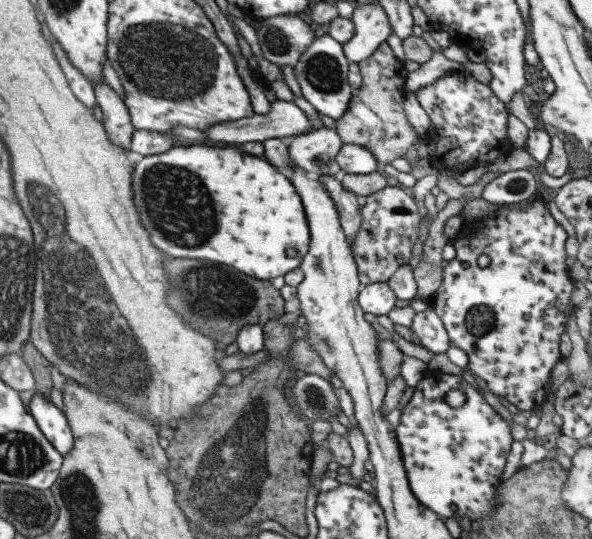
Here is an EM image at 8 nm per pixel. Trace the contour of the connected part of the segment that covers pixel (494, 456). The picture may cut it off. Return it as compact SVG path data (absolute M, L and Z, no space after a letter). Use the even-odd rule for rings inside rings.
M435 374L435 376L429 376L429 378L423 378L415 388L412 389L412 395L409 401L403 409L401 410L401 416L399 417L398 426L394 428L394 433L396 434L396 441L399 447L399 452L402 458L402 465L405 469L405 478L407 478L407 484L409 486L409 492L413 493L413 496L418 500L419 503L426 506L430 511L433 511L441 520L453 516L453 508L457 508L457 520L462 516L468 516L470 522L487 522L489 520L492 512L494 511L494 506L497 505L497 487L501 484L501 476L503 476L502 470L504 469L504 464L506 461L506 454L510 449L510 444L512 443L511 434L509 433L509 423L505 422L487 402L483 399L482 394L477 392L475 388L472 388L467 382L460 376L453 376L451 374ZM447 390L459 390L459 392L464 392L466 396L465 403L459 408L453 408L445 404L444 396Z

